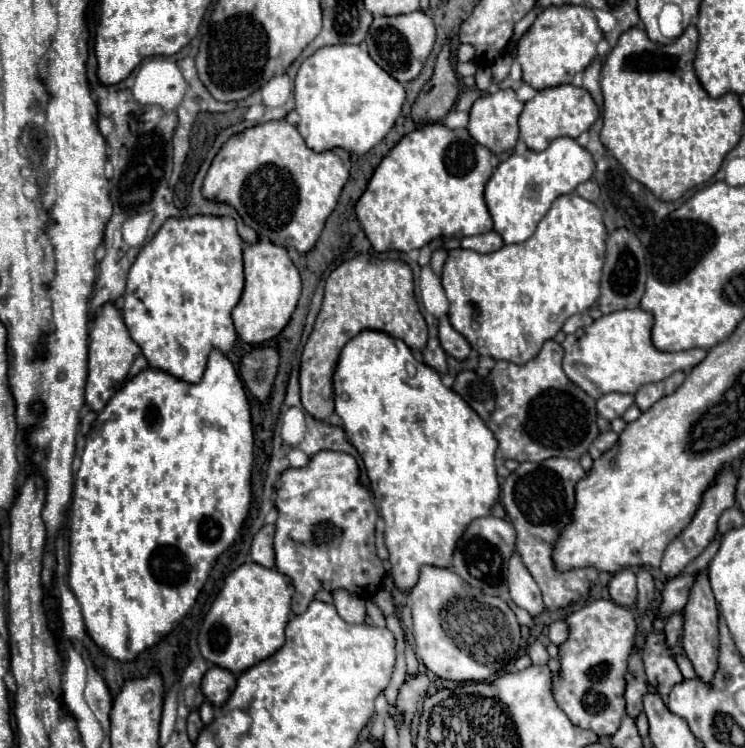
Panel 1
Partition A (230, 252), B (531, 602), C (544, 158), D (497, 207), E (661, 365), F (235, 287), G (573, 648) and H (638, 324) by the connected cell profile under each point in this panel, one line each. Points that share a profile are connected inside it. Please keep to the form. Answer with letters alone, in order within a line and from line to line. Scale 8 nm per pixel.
A F
B
C D
E H
G

